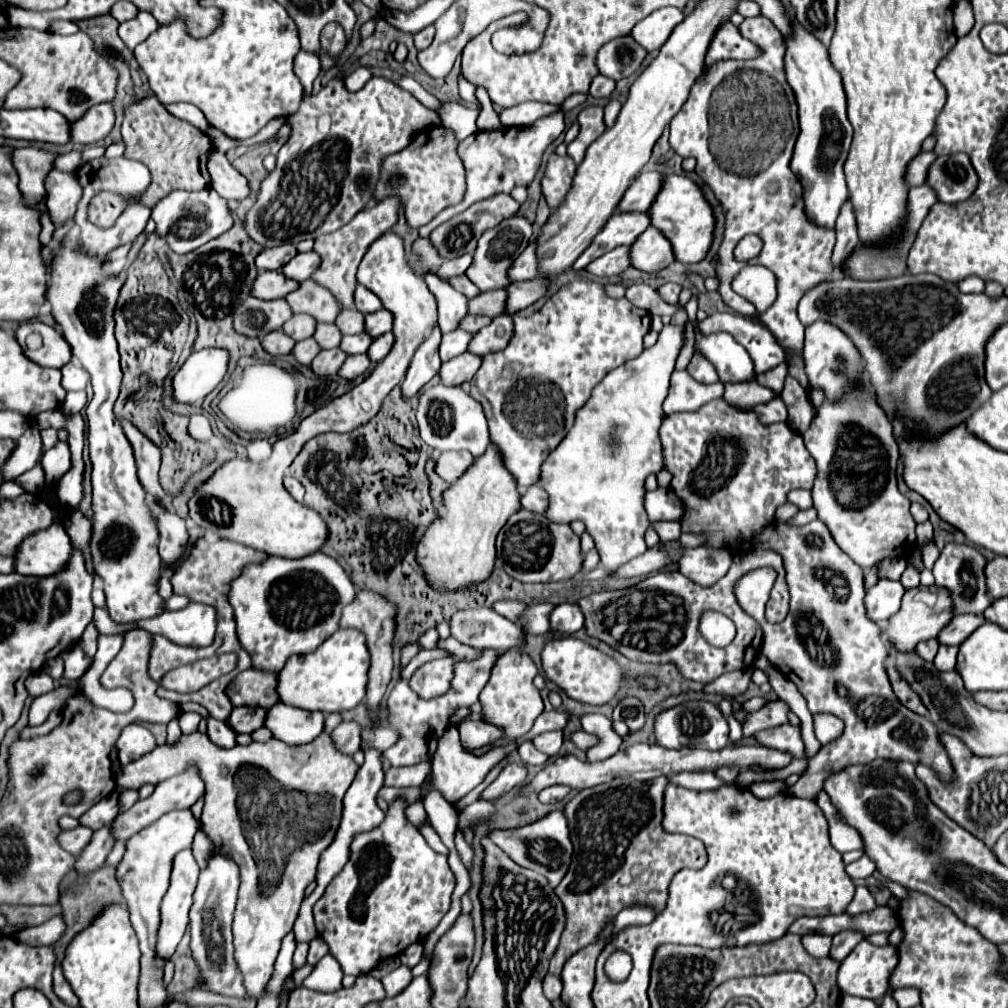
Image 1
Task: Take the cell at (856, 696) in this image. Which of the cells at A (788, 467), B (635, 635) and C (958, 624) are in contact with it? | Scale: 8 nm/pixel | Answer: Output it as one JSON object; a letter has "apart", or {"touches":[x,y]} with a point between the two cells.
{"A":{"touches":[763,528]},"B":{"touches":[774,552]},"C":"apart"}

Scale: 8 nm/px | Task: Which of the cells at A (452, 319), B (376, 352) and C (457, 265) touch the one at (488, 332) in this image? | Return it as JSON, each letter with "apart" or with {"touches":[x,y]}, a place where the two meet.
{"A":"apart","B":"apart","C":"apart"}

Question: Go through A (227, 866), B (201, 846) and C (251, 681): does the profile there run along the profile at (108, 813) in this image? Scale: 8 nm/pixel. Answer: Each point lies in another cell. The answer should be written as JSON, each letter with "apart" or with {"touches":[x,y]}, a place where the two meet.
{"A":"apart","B":"apart","C":"apart"}

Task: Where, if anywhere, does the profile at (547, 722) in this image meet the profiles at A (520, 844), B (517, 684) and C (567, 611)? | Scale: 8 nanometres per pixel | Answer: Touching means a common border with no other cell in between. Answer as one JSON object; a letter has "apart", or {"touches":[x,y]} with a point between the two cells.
{"A":"apart","B":{"touches":[530,728]},"C":"apart"}

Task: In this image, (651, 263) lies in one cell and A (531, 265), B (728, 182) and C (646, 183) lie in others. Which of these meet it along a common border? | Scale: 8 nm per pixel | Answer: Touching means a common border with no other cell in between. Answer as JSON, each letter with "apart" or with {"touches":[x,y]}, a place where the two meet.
{"A":"apart","B":"apart","C":"apart"}

